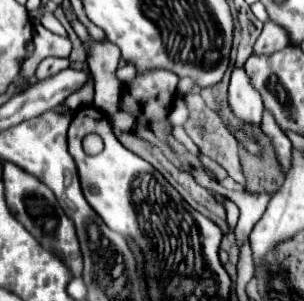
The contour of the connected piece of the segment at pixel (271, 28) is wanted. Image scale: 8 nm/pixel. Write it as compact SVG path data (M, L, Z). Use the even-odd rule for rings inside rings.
M270 20L264 24L262 34L258 36L256 44L254 44L254 54L274 54L278 50L282 50L284 46L288 46L288 36L284 34L284 30L280 30L280 26L272 24Z

